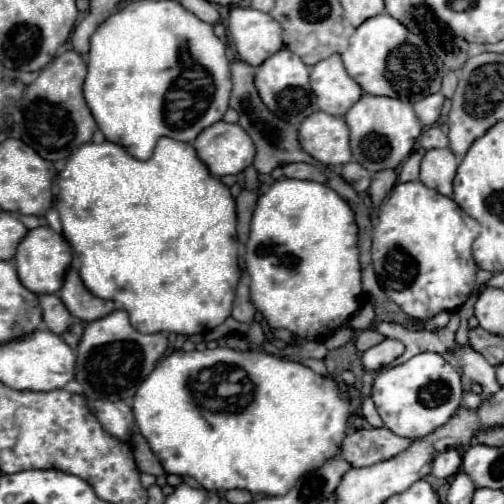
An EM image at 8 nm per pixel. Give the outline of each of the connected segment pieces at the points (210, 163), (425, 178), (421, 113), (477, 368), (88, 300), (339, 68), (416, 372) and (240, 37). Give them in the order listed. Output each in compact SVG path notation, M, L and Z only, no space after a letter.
M217 121L209 129L203 129L193 141L193 147L215 177L237 175L251 165L255 157L249 135L239 125L225 121Z
M429 149L421 161L421 183L451 197L457 157L449 149Z
M433 93L433 95L421 99L421 101L417 101L417 103L413 105L413 107L415 107L415 113L417 113L417 117L419 117L419 121L421 121L423 125L427 125L427 127L435 125L435 121L437 121L439 115L441 115L443 99L445 99L445 97L443 97L441 93Z
M455 345L449 351L449 355L457 359L457 365L459 365L459 371L463 377L467 377L469 381L475 381L483 387L481 397L489 397L501 389L501 385L495 379L495 367L489 365L485 361L485 357L481 357L481 353L477 353L471 345L463 345L463 347Z
M75 269L67 271L65 283L63 283L59 295L65 301L65 307L69 309L69 313L73 313L73 317L77 317L85 323L101 319L115 309L113 301L105 301L105 299L99 299L93 293L89 293L89 289L85 289L85 285Z
M331 55L311 67L311 89L319 109L329 115L345 115L363 93L347 75L341 55Z
M419 353L405 363L379 373L375 377L371 397L385 427L389 427L393 433L409 439L425 437L439 425L447 423L461 405L461 375L443 359L443 355Z
M233 7L229 11L227 33L241 61L257 67L283 47L281 25L269 13L251 7Z

